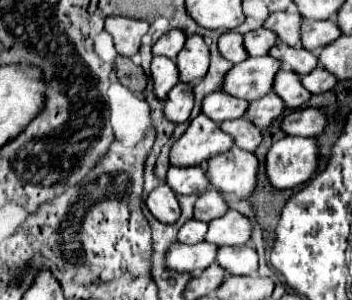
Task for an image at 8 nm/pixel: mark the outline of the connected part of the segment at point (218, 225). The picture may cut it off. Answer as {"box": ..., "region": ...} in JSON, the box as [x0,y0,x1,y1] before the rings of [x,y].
{"box":[206,210,252,246],"region":[[[228,210],[222,218],[216,218],[208,224],[206,242],[214,242],[218,246],[242,246],[248,244],[250,238],[252,224],[244,214],[236,210]]]}

